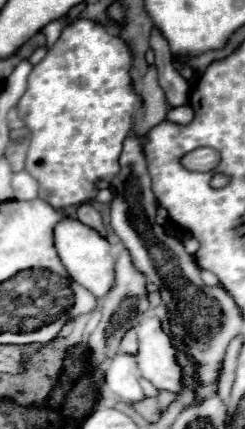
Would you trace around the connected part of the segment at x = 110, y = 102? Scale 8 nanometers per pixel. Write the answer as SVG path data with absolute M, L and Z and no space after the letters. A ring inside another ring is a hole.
M78 19L66 25L46 57L34 65L28 77L28 89L16 107L32 135L26 153L26 171L40 183L38 197L46 203L54 207L70 207L92 201L98 193L96 181L112 181L118 175L122 143L132 131L134 111L142 105L142 97L134 89L130 71L132 53L126 41L92 19Z

